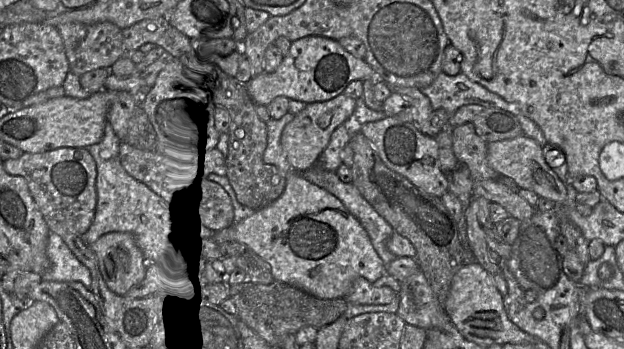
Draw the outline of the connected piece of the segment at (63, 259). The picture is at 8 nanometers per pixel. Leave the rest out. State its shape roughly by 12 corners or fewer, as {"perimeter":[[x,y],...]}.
{"perimeter":[[49,234],[50,267],[42,280],[80,282],[91,289],[90,271],[58,235]]}

